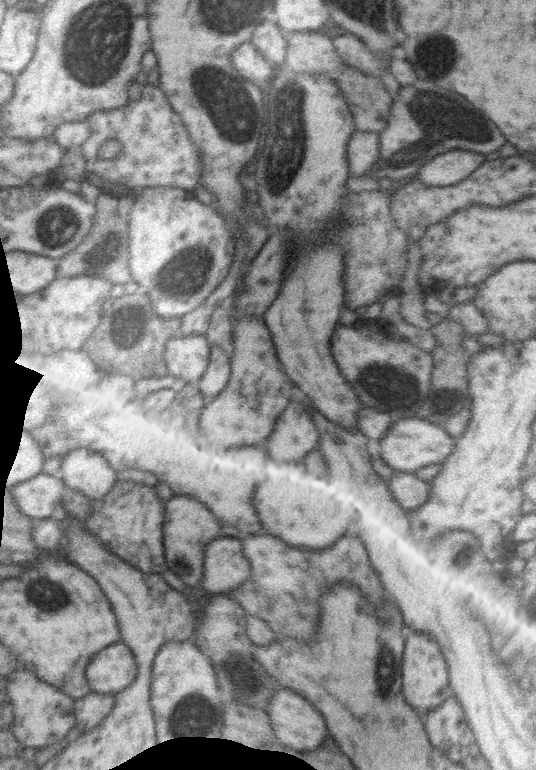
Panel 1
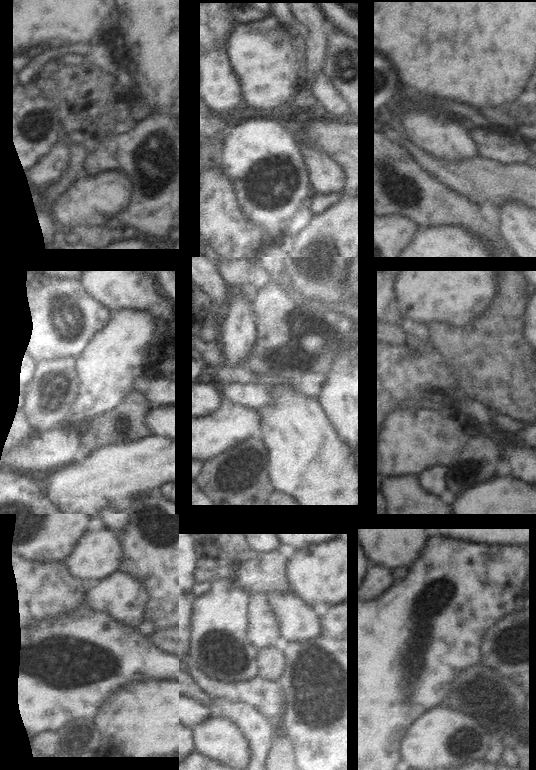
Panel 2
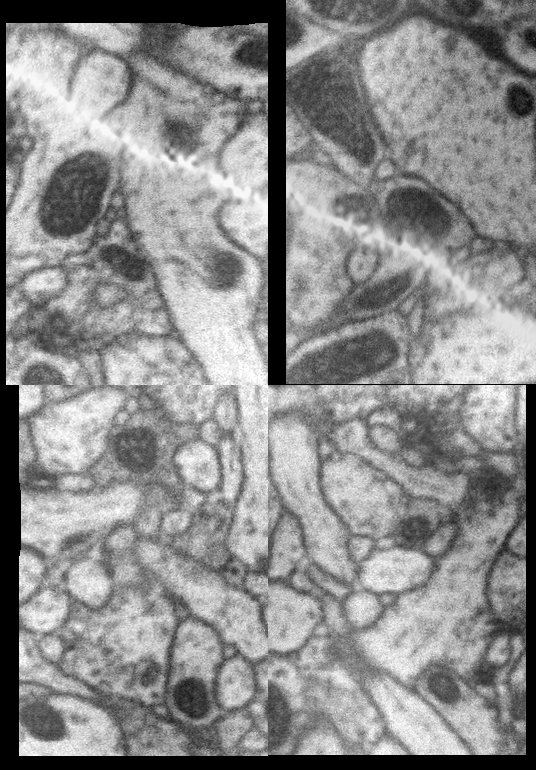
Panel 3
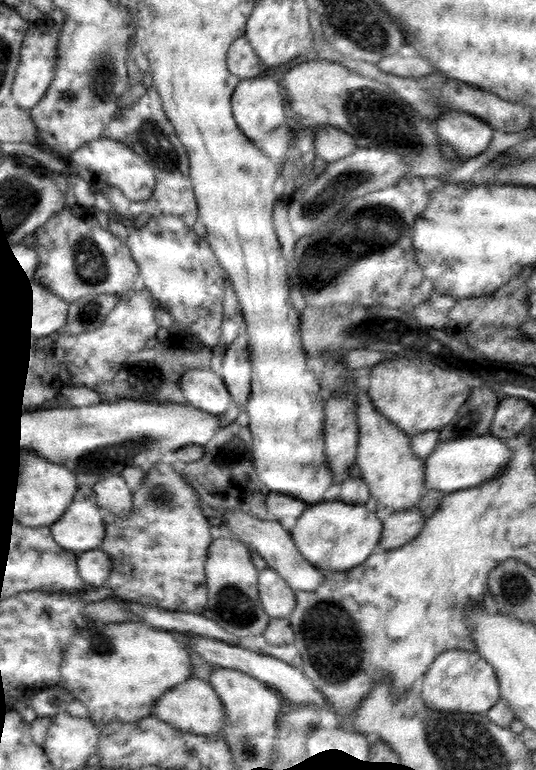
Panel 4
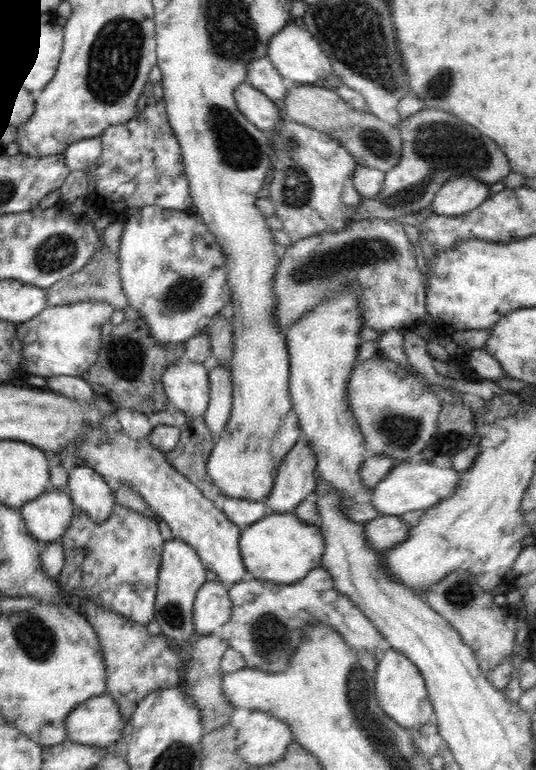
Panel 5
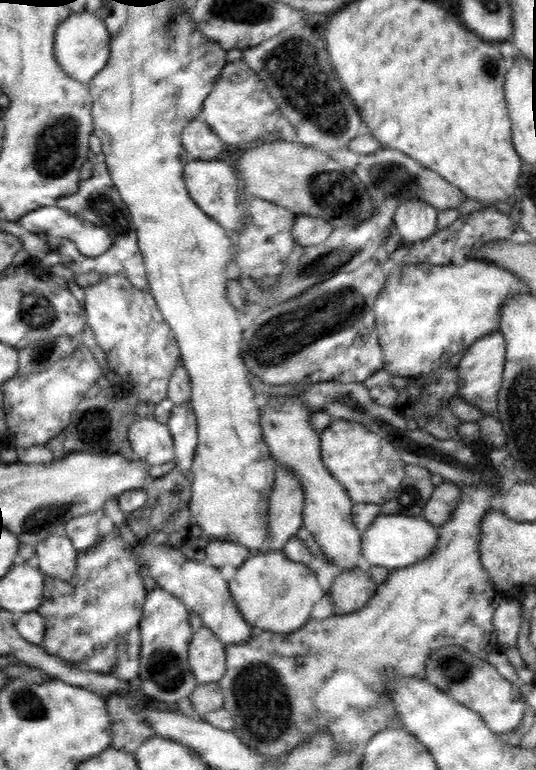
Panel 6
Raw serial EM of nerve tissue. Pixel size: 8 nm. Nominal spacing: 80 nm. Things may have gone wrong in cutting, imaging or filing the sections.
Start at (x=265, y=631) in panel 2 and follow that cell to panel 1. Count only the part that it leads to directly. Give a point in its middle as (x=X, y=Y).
(x=225, y=568)

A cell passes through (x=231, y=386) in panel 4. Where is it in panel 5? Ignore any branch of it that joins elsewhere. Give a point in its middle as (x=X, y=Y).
(x=217, y=412)

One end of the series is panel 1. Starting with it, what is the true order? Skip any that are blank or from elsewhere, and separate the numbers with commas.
1, 5, 3, 6, 4, 2

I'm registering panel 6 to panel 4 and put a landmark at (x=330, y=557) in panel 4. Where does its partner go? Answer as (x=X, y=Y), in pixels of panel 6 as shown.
(x=269, y=613)

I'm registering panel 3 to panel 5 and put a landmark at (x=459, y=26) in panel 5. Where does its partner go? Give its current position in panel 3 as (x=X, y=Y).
(x=421, y=91)

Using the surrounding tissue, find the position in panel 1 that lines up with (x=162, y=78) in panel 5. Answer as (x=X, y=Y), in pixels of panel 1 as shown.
(x=155, y=57)

